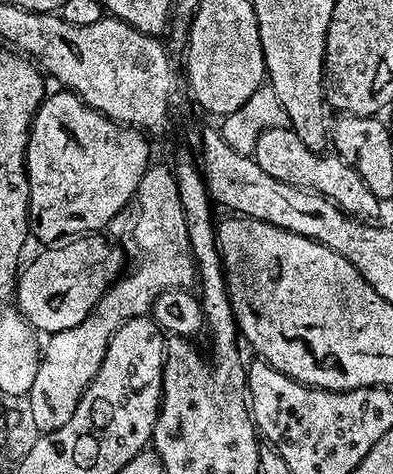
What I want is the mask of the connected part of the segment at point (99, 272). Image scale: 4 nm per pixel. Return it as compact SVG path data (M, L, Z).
M104 233L78 234L56 244L46 245L33 259L24 263L17 275L16 309L34 331L48 336L67 332L87 320L105 291L122 273L121 250Z

